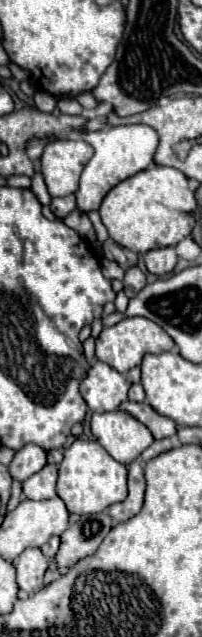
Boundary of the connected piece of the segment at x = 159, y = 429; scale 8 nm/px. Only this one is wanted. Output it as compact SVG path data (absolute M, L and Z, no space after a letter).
M126 400L126 402L122 402L122 404L118 406L118 410L128 412L128 414L132 414L136 420L140 420L140 422L154 434L156 440L176 434L176 424L174 424L170 418L158 414L158 412L156 412L150 404L146 404L146 402L138 404L138 402Z

